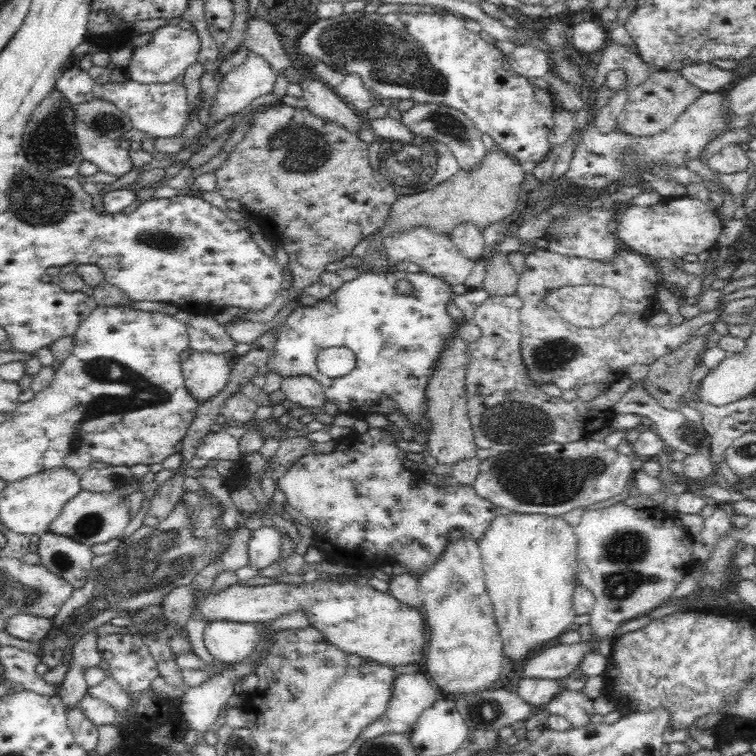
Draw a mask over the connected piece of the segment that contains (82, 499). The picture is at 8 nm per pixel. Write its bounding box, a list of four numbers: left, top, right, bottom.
[49,490,132,547]

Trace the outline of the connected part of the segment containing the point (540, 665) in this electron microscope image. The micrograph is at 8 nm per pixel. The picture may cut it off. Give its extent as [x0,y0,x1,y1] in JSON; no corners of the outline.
[521,642,593,681]

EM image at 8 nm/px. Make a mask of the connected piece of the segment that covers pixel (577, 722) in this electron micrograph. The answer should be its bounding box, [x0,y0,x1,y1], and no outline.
[545,687,595,726]

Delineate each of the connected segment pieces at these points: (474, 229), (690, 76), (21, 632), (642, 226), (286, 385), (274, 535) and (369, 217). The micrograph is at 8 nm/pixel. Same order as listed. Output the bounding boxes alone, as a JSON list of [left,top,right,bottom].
[[449,222,490,261],[677,63,739,93],[4,612,52,642],[615,196,722,258],[281,374,327,406],[247,526,281,570],[213,103,399,292]]

